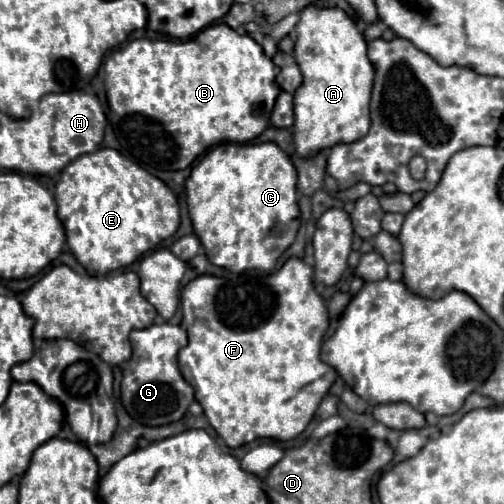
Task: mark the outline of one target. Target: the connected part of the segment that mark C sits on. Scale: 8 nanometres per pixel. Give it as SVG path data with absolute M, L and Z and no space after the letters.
M273 142L263 144L219 144L211 148L195 166L185 182L189 216L193 212L193 228L201 240L207 258L231 272L245 270L271 270L277 258L293 244L299 230L297 206L297 172L289 156Z

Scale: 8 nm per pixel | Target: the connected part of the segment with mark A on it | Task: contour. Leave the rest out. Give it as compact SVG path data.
M307 6L297 22L295 60L303 74L303 84L295 92L293 144L301 158L311 158L335 144L361 140L369 130L369 100L373 68L367 60L367 40L341 8Z

